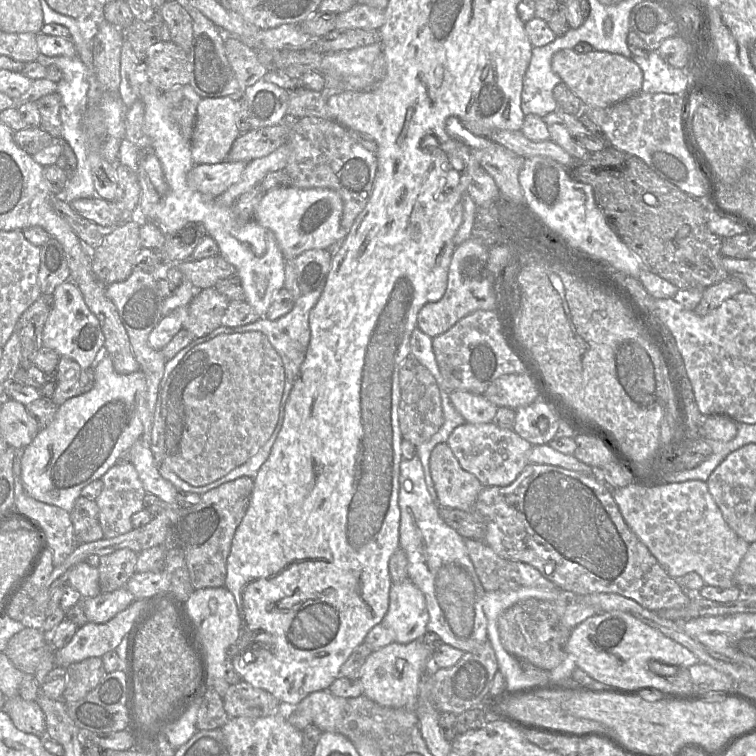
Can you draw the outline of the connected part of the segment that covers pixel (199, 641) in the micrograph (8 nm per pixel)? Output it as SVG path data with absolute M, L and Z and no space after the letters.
M224 587L194 590L184 605L185 615L197 651L203 655L208 674L208 687L212 687L223 698L230 684L226 680L226 655L236 642L242 628L235 599Z

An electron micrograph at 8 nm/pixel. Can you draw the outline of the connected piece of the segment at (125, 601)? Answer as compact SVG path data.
M121 587L110 593L101 593L93 598L83 599L83 610L88 622L106 623L135 601L133 594Z

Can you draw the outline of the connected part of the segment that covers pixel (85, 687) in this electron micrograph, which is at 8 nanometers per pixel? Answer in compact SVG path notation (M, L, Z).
M90 657L72 663L66 672L66 687L62 695L65 703L73 703L85 697L106 674L101 657Z

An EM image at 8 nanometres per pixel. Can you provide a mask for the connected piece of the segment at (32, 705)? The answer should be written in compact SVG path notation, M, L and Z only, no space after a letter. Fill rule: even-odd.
M19 695L6 699L3 710L15 727L26 733L46 737L44 713L37 701L25 701Z

